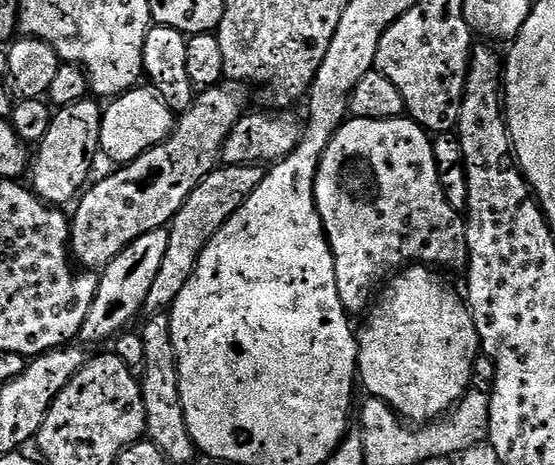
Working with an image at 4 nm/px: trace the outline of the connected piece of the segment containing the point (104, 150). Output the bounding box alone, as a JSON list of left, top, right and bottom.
[100,89,176,167]

